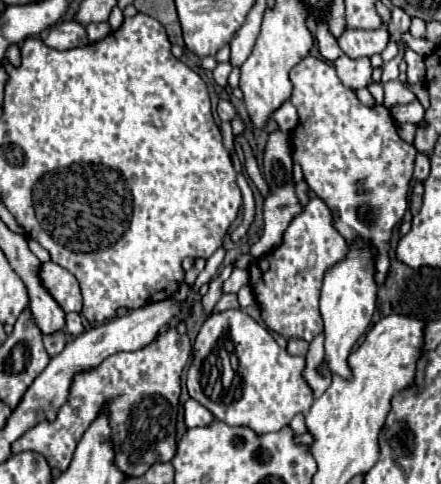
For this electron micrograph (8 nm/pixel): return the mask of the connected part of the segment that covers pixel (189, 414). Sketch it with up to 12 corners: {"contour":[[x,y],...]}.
{"contour":[[188,399],[184,421],[188,429],[206,427],[214,415],[198,401]]}

